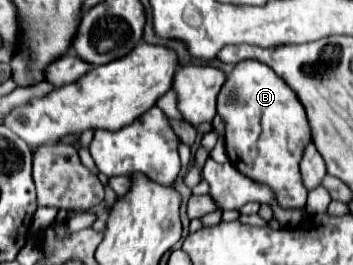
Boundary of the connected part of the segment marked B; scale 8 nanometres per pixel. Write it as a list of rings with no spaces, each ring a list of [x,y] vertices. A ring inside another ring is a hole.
[[[261,61],[237,63],[219,91],[217,113],[225,123],[225,147],[231,165],[249,179],[269,185],[279,207],[303,209],[307,189],[299,175],[299,161],[311,133],[305,109],[289,85]]]

